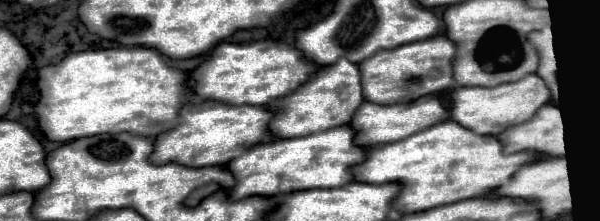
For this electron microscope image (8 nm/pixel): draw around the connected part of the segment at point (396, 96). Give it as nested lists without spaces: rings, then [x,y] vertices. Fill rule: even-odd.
[[[443,35],[411,45],[401,45],[399,49],[375,53],[373,57],[359,63],[361,89],[365,101],[377,105],[411,103],[419,97],[437,95],[447,89],[453,89],[455,79],[451,77],[451,53],[455,53],[455,45],[451,45],[451,41],[447,41],[447,37]]]

